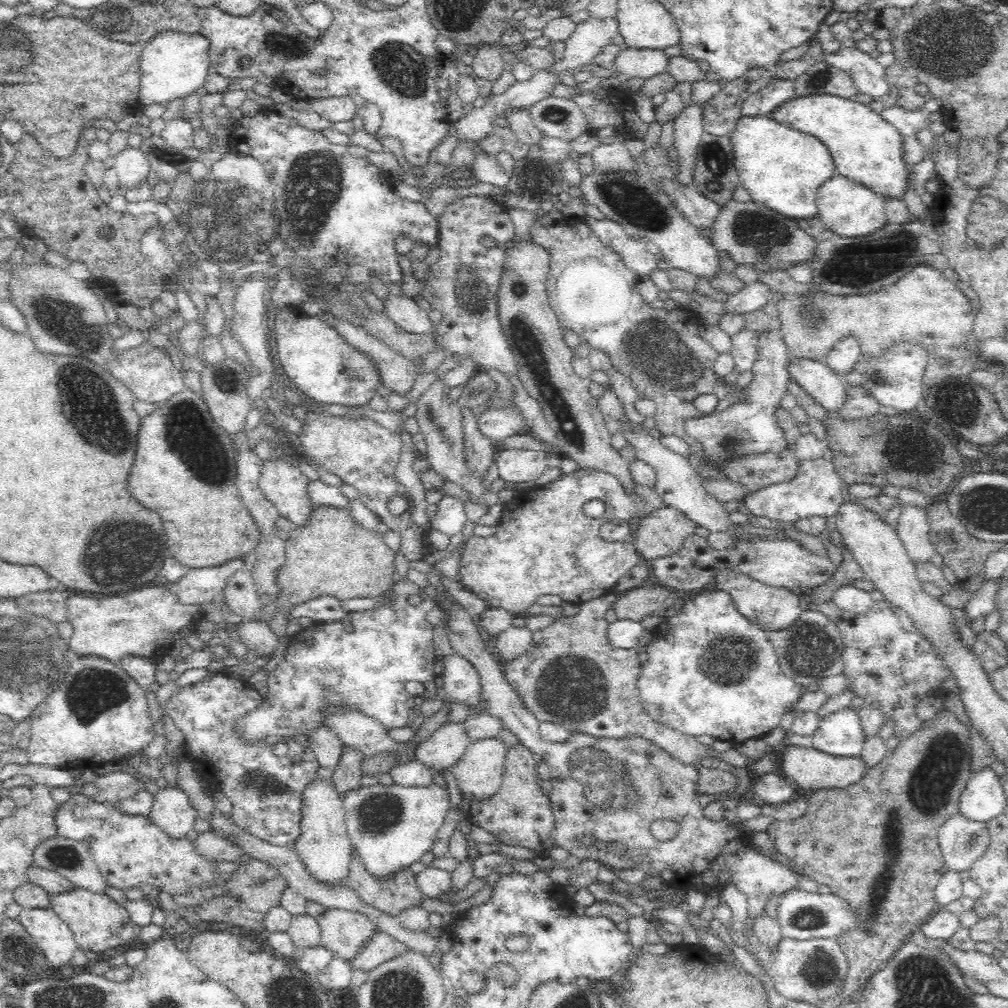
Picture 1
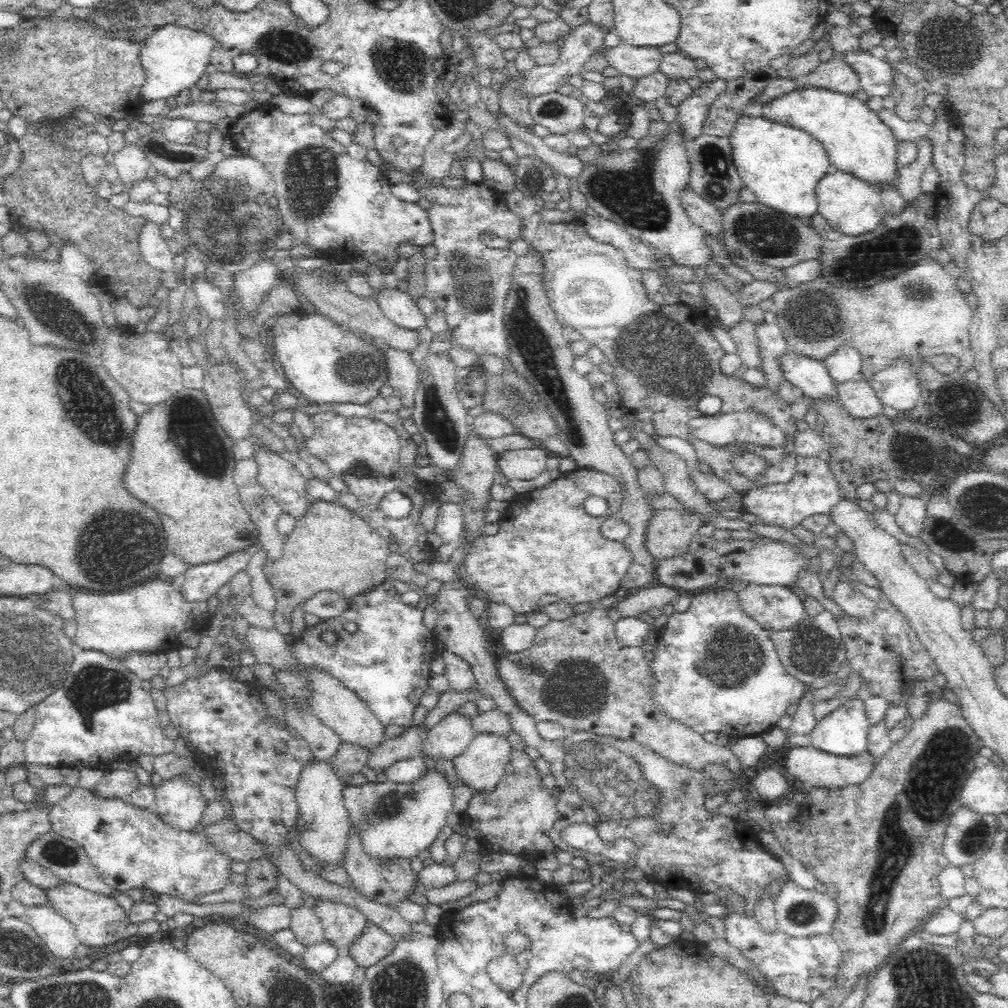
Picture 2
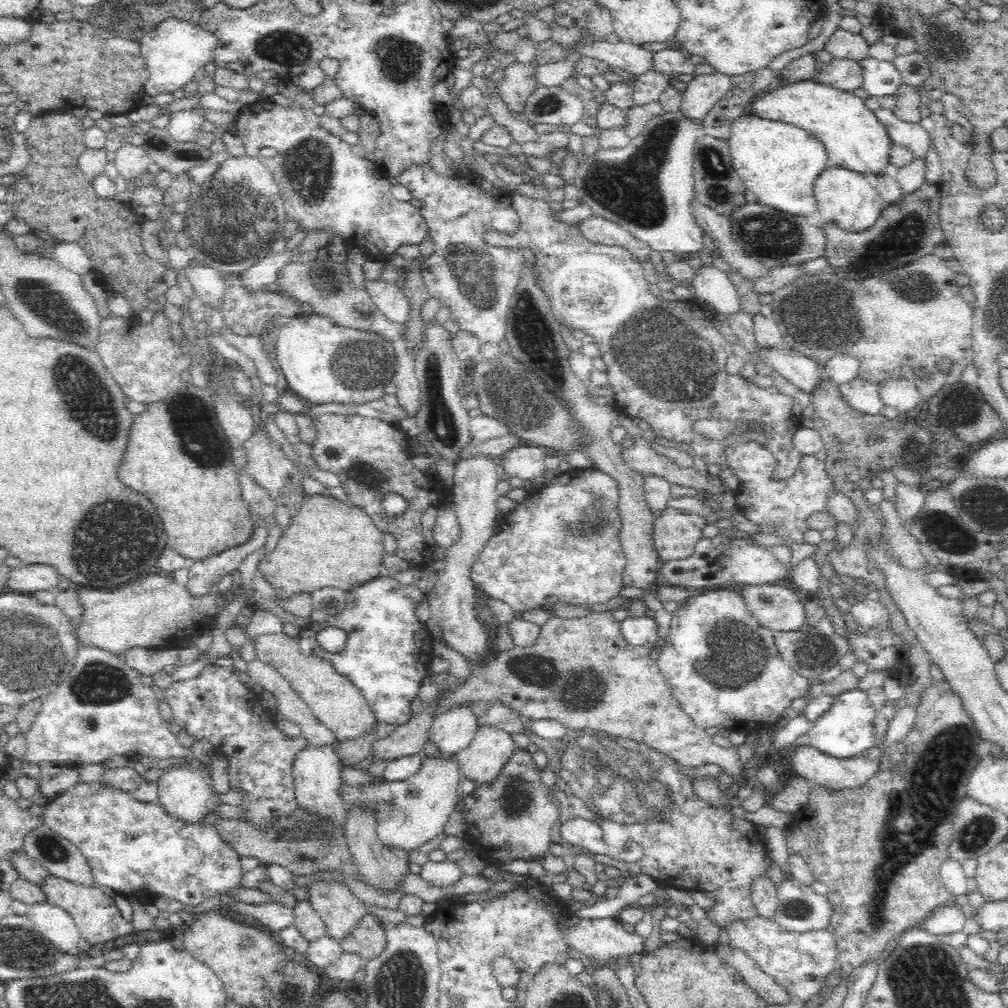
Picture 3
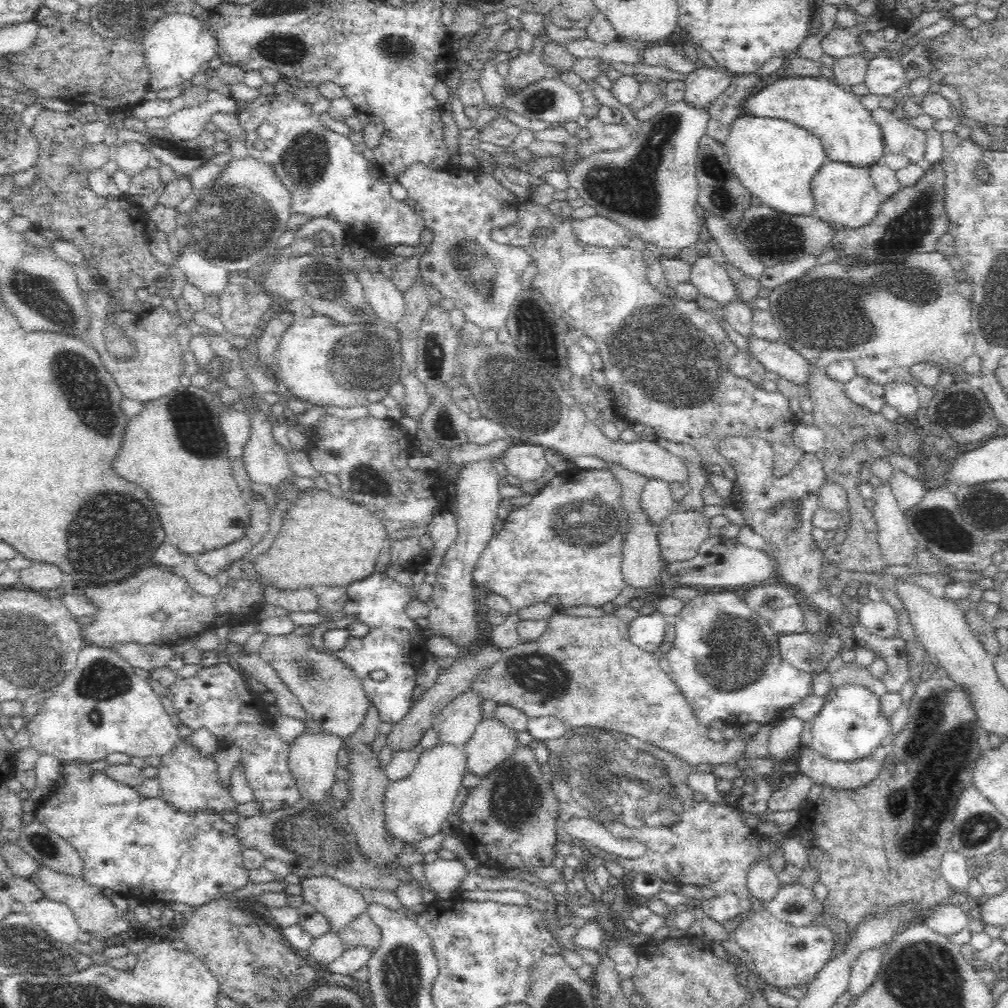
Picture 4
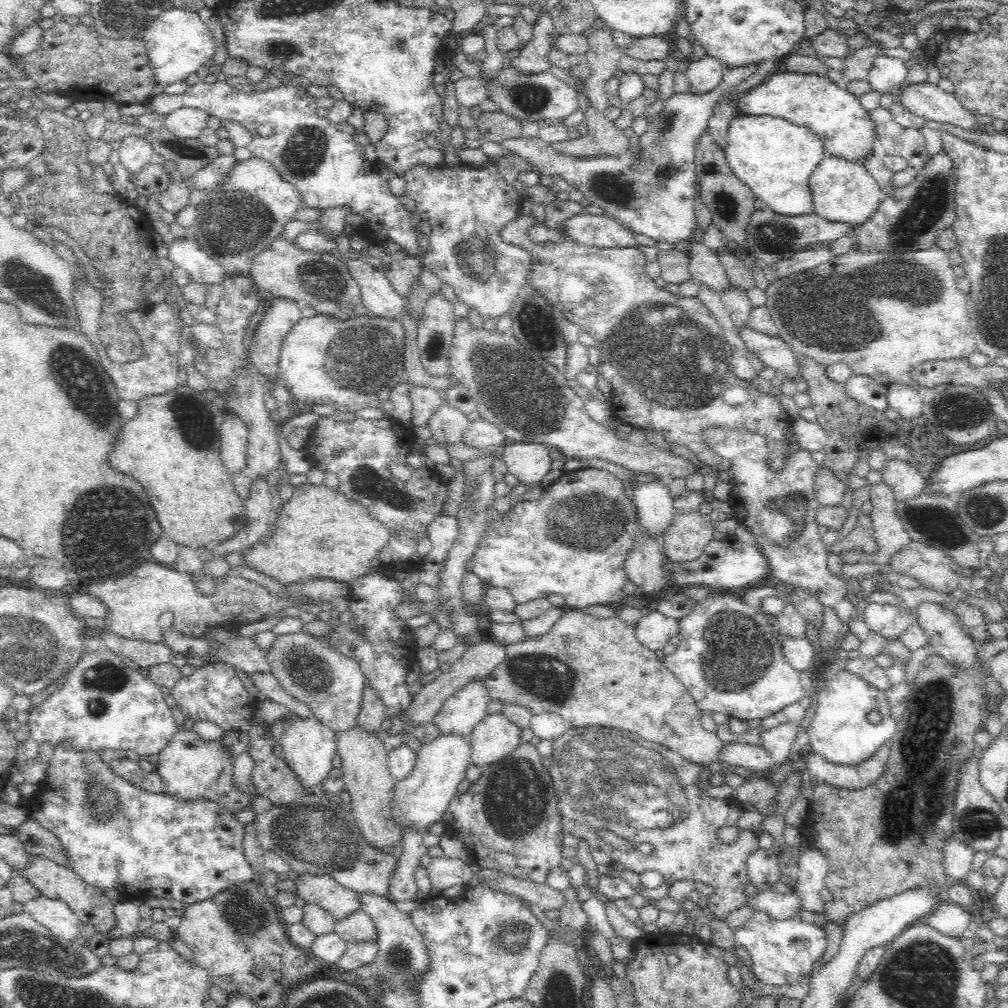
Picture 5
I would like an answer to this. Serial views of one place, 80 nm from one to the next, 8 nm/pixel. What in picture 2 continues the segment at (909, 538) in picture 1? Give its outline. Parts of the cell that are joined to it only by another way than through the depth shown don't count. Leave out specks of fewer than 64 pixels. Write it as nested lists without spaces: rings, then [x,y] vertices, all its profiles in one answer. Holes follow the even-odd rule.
[[[902,497],[900,511],[895,515],[902,534],[923,542],[927,504],[918,498]]]

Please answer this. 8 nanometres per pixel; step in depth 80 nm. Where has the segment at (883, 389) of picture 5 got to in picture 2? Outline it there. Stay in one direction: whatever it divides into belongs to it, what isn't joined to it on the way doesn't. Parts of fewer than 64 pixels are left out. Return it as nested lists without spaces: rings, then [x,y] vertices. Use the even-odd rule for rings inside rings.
[[[861,377],[838,383],[839,402],[852,418],[872,418],[882,414],[883,404],[866,379]]]

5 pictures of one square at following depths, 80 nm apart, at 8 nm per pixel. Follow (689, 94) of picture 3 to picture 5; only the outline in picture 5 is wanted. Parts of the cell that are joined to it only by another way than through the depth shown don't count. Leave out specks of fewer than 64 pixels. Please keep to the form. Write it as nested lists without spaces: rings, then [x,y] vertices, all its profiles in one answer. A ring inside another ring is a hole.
[[[706,54],[689,64],[686,78],[690,84],[689,94],[710,94],[723,82],[723,67],[720,62]]]

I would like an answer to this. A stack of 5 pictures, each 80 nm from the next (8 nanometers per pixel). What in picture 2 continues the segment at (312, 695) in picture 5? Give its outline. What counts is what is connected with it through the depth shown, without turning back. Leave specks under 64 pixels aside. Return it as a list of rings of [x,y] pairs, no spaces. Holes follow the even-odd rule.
[[[249,625],[246,636],[242,639],[256,657],[257,663],[269,664],[274,669],[295,665],[289,653],[290,645],[285,641],[284,635],[272,627]],[[320,670],[307,674],[312,681],[314,696],[310,702],[312,714],[331,728],[344,743],[356,744],[368,752],[376,751],[384,743],[384,725],[368,710],[368,707],[356,695],[346,690],[335,678]]]

